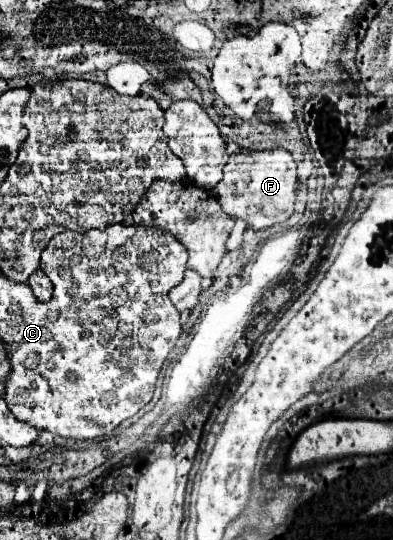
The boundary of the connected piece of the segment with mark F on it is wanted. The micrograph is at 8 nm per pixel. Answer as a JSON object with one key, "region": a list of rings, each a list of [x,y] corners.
{"region":[[[282,147],[268,151],[240,151],[230,155],[230,161],[224,169],[224,179],[214,187],[214,195],[224,213],[228,213],[234,221],[244,221],[254,229],[264,229],[268,225],[286,221],[294,213],[296,191],[296,163]]]}

